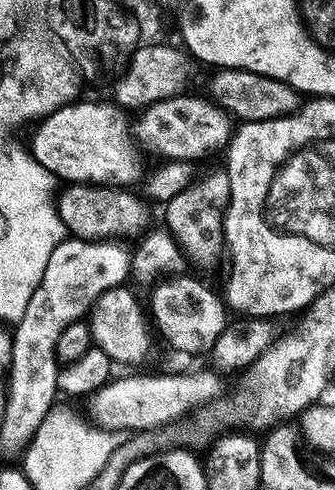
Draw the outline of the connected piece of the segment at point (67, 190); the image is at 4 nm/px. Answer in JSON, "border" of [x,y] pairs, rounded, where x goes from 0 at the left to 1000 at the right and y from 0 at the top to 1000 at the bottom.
{"border":[[[203,373],[188,384],[176,388],[179,402],[164,404],[167,439],[185,447],[194,469],[218,486],[245,492],[403,486],[445,465],[445,420],[415,400],[382,394],[379,384],[272,373]]]}

